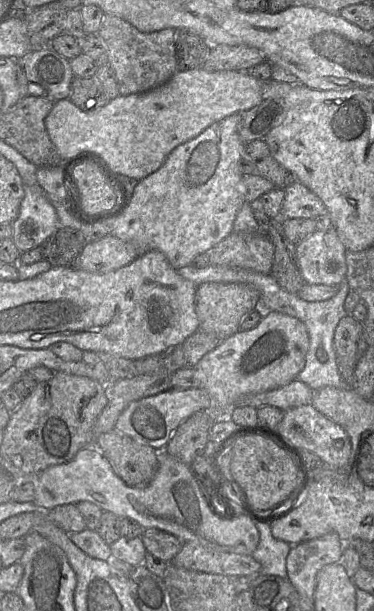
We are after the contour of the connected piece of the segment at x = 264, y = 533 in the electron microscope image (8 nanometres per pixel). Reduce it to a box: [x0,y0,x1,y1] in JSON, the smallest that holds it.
[252,522,292,578]

